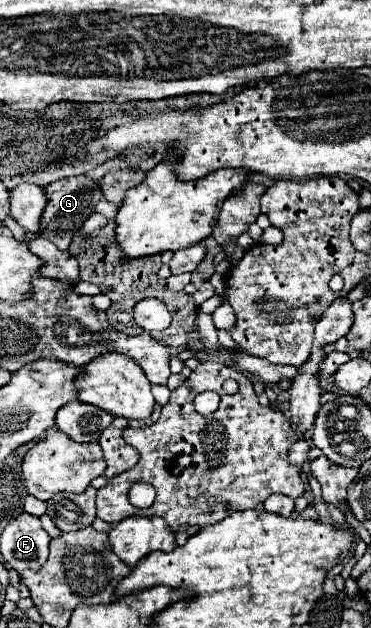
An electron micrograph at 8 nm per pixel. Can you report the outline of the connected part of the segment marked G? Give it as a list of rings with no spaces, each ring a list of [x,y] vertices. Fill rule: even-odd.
[[[78,175],[78,177],[68,177],[68,179],[60,179],[52,185],[46,187],[46,197],[48,197],[48,205],[44,209],[42,215],[42,237],[50,239],[56,247],[60,249],[68,249],[72,243],[74,233],[84,225],[84,221],[94,213],[96,203],[104,197],[100,183],[90,179],[88,175]]]

